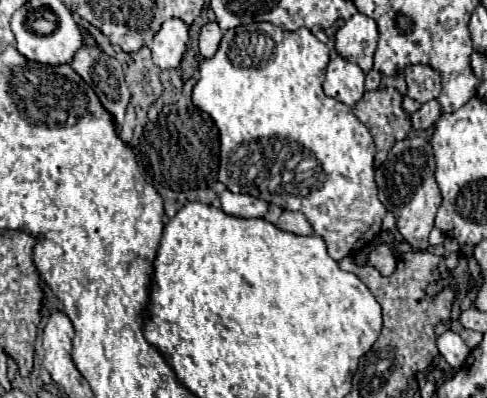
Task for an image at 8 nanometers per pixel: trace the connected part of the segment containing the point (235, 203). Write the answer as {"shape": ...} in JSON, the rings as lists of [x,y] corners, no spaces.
{"shape":[[[229,190],[221,192],[221,208],[237,218],[265,218],[269,204],[253,198],[249,194],[233,194]]]}

